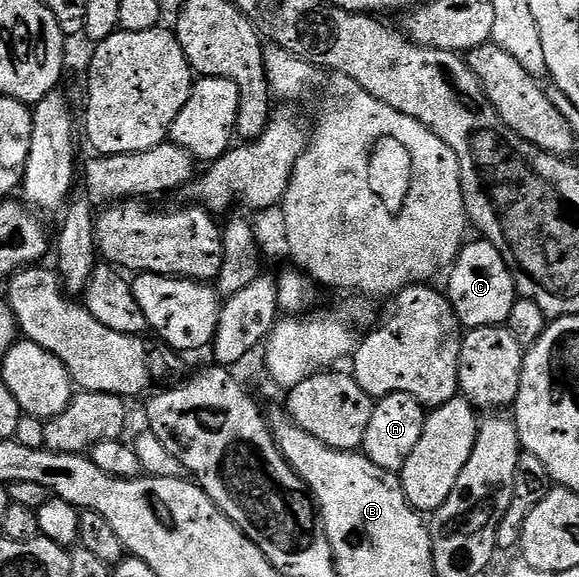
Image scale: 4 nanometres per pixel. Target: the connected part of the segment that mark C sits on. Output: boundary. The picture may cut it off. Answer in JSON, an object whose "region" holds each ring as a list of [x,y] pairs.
{"region":[[[485,239],[463,244],[457,259],[448,270],[450,289],[448,296],[459,325],[467,330],[493,325],[505,326],[516,300],[514,280],[496,247]]]}

